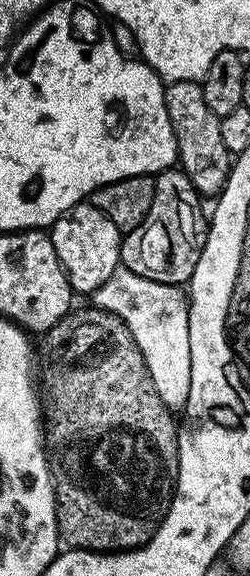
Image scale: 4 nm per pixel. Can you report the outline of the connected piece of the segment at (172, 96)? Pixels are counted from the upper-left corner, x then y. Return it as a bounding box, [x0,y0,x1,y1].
[163,82,233,195]

